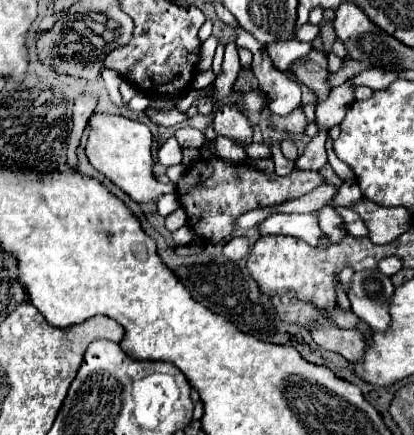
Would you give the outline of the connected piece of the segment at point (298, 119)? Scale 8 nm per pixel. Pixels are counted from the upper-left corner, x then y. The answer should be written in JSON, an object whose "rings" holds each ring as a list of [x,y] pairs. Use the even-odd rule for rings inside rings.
{"rings":[[[298,107],[294,113],[280,117],[280,115],[272,115],[272,123],[276,129],[286,131],[288,135],[300,135],[304,133],[304,125],[306,125],[306,117],[302,113],[302,109]]]}

